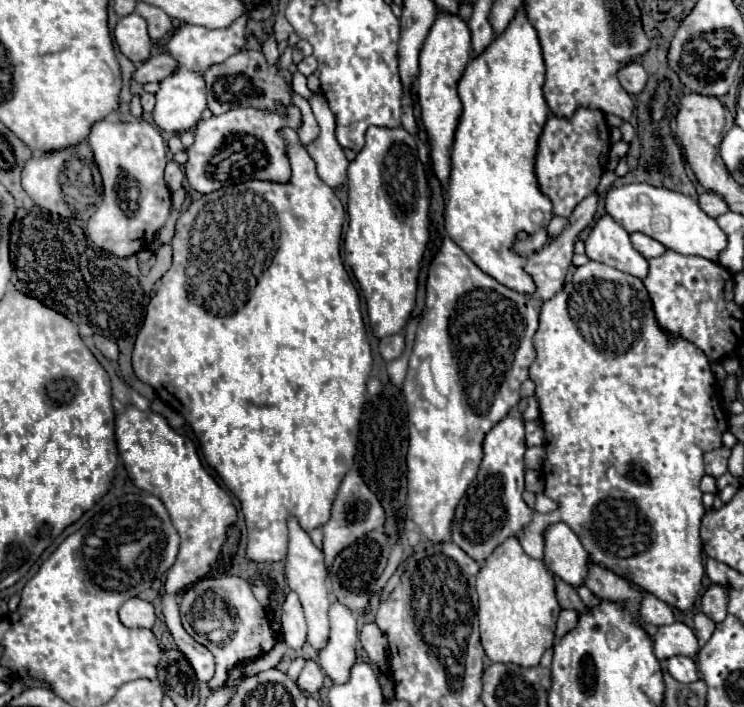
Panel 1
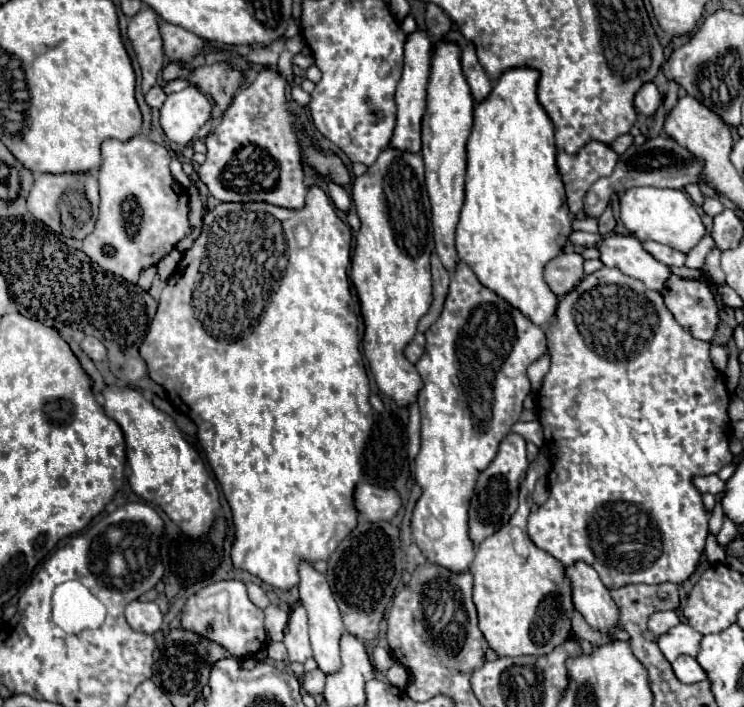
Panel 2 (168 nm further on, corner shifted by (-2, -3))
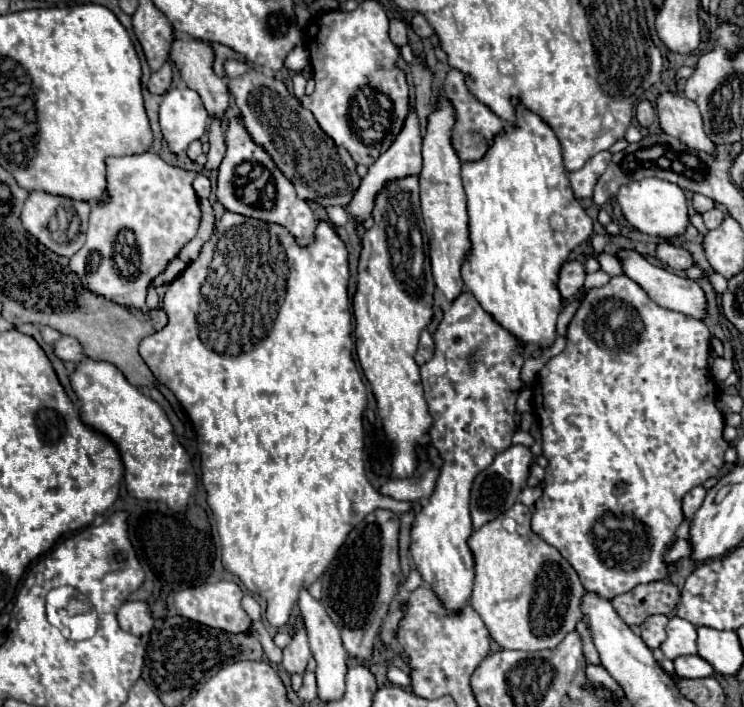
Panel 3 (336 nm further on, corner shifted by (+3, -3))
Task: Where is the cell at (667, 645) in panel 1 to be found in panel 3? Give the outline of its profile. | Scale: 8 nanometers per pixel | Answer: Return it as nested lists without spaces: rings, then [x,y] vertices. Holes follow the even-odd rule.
[[[672,617],[666,625],[666,641],[660,645],[666,659],[674,661],[682,655],[696,655],[696,627],[690,621]]]

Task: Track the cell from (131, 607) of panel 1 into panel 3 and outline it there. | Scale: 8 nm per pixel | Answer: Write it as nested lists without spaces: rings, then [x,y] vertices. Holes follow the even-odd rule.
[[[126,601],[118,609],[118,623],[126,633],[146,635],[154,627],[154,617],[150,605],[144,601]]]

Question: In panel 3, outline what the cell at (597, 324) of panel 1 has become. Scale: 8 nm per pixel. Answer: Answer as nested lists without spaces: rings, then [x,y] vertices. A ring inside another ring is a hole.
[[[616,275],[606,285],[590,289],[582,295],[580,305],[568,325],[564,351],[548,359],[538,373],[536,391],[534,391],[534,413],[540,421],[542,451],[544,457],[548,459],[548,469],[546,469],[544,493],[536,501],[536,511],[532,515],[532,531],[562,553],[562,557],[578,573],[584,589],[596,591],[604,599],[614,599],[614,595],[626,593],[640,583],[660,581],[676,571],[676,565],[666,565],[664,555],[672,549],[676,541],[676,529],[684,521],[682,499],[692,487],[702,485],[708,477],[718,475],[718,471],[724,465],[724,451],[728,449],[728,443],[722,437],[724,415],[716,407],[718,385],[708,371],[708,355],[710,355],[710,331],[700,319],[660,307],[648,297],[648,293],[638,283],[634,283],[626,275]]]

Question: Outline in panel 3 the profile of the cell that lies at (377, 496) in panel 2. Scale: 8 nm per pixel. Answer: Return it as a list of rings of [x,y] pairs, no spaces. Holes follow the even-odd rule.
[[[430,469],[420,479],[390,479],[378,491],[380,495],[392,497],[396,501],[416,501],[416,499],[420,501],[420,499],[428,499],[430,491],[434,489],[436,477],[438,477],[438,469]]]

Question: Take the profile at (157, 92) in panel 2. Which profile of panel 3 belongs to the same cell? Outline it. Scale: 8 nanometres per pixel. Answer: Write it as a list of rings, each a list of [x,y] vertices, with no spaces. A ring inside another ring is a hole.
[[[164,63],[156,73],[152,73],[148,81],[148,91],[154,95],[164,95],[170,87],[170,81],[172,81],[172,65]]]

